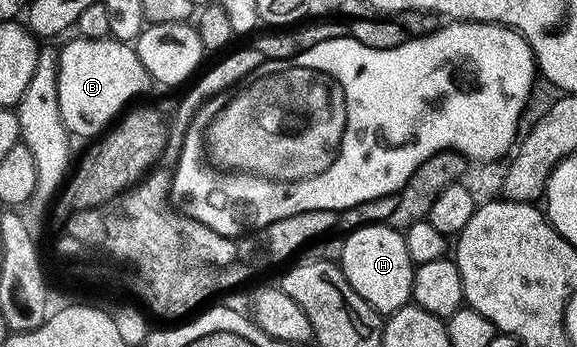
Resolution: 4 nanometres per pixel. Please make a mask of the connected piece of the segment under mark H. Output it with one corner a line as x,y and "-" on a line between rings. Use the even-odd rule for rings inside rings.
391,224
364,225
356,229
344,241
340,249
338,264
344,270
344,277
381,315
391,315
409,304
412,295
414,262
408,254
404,233
393,229

